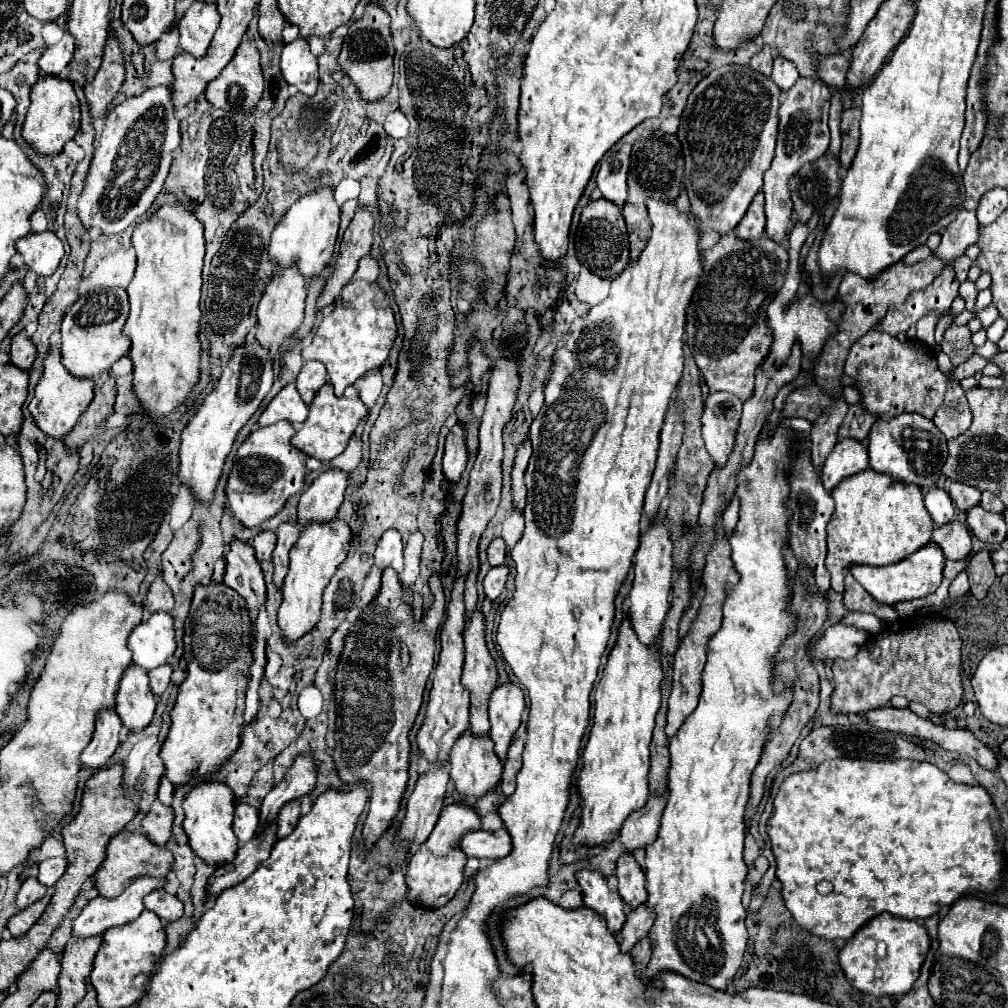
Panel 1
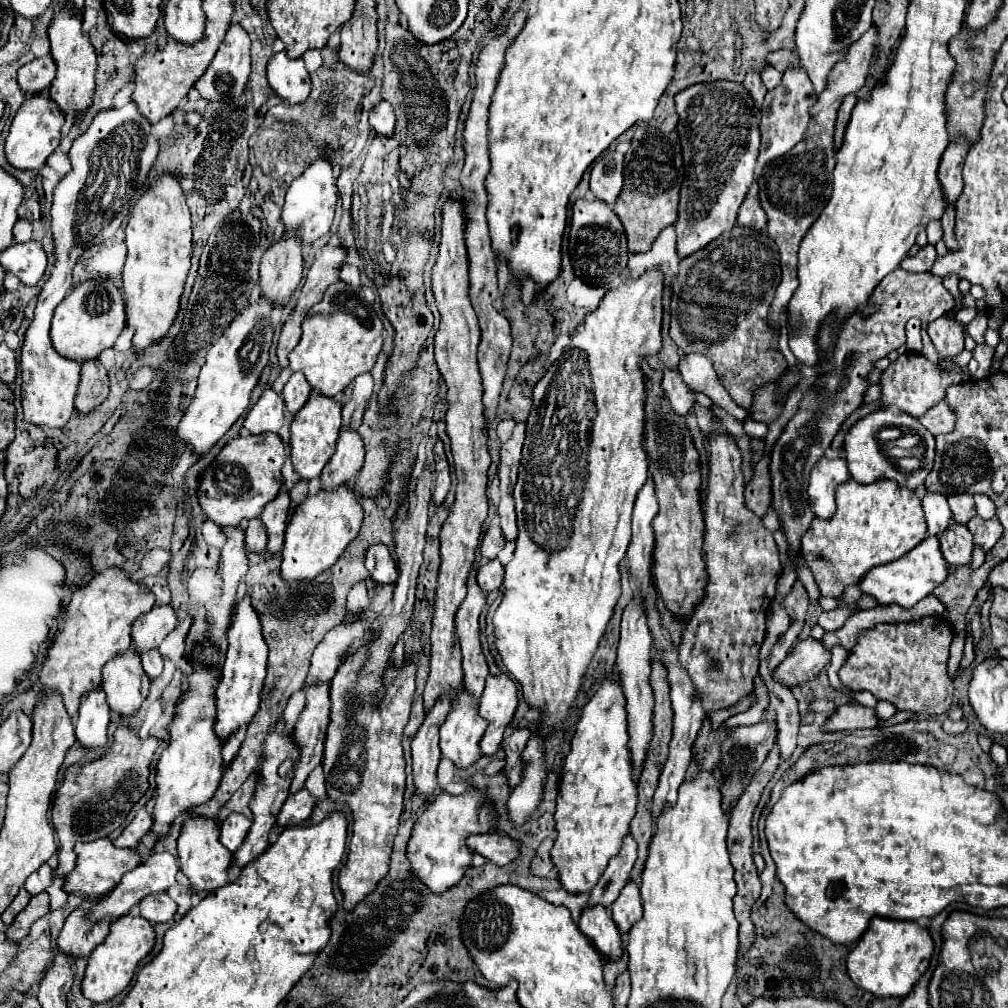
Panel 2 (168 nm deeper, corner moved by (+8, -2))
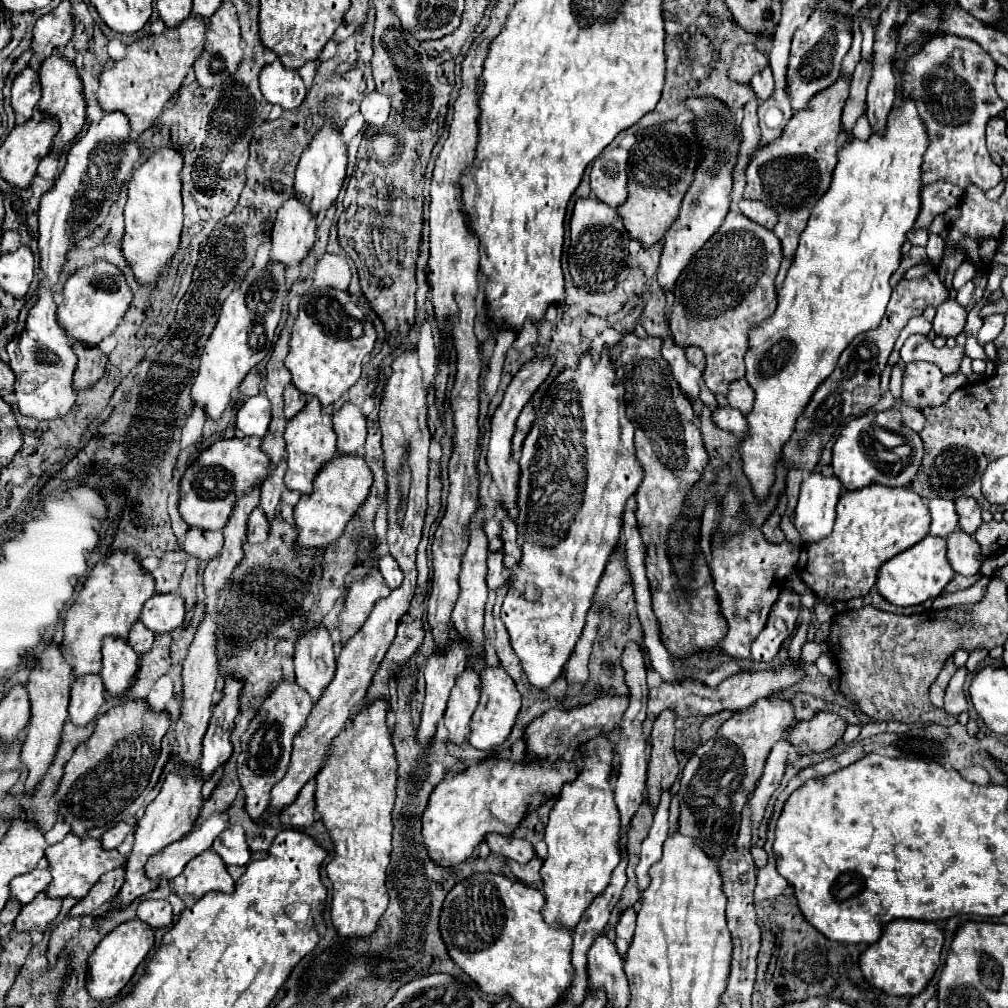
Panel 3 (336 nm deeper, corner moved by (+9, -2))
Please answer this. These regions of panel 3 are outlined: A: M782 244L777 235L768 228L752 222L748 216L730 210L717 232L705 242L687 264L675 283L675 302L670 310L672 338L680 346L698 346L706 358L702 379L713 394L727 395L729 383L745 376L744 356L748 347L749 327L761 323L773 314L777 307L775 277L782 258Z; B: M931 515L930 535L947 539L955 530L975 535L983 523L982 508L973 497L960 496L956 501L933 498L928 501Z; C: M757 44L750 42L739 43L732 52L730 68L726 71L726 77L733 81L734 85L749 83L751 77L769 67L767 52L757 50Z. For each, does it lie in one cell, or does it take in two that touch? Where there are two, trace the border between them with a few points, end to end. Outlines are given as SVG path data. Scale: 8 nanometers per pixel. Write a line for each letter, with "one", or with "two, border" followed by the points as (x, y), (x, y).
A: one
B: two, border (955, 501), (954, 505), (960, 528)
C: one

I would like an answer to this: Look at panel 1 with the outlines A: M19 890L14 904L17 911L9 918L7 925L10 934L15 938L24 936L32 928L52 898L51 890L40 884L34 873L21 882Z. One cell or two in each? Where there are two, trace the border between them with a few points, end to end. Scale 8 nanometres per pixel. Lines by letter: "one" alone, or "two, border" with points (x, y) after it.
A: two, border (50, 892), (33, 902), (17, 911)

